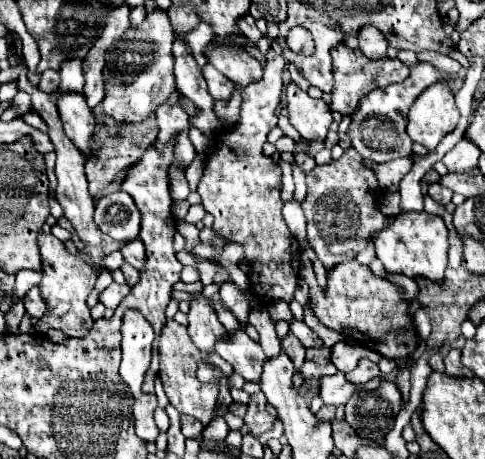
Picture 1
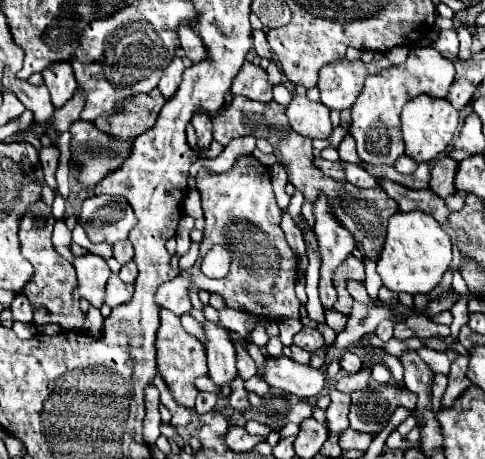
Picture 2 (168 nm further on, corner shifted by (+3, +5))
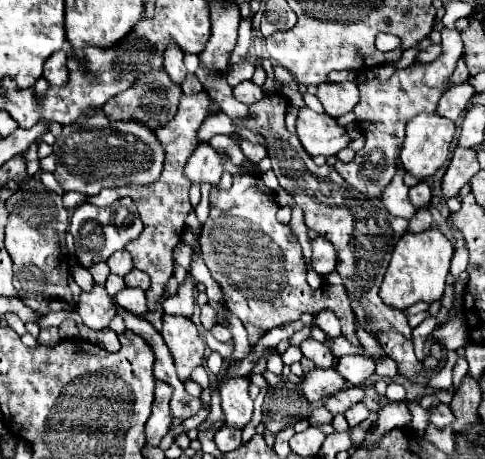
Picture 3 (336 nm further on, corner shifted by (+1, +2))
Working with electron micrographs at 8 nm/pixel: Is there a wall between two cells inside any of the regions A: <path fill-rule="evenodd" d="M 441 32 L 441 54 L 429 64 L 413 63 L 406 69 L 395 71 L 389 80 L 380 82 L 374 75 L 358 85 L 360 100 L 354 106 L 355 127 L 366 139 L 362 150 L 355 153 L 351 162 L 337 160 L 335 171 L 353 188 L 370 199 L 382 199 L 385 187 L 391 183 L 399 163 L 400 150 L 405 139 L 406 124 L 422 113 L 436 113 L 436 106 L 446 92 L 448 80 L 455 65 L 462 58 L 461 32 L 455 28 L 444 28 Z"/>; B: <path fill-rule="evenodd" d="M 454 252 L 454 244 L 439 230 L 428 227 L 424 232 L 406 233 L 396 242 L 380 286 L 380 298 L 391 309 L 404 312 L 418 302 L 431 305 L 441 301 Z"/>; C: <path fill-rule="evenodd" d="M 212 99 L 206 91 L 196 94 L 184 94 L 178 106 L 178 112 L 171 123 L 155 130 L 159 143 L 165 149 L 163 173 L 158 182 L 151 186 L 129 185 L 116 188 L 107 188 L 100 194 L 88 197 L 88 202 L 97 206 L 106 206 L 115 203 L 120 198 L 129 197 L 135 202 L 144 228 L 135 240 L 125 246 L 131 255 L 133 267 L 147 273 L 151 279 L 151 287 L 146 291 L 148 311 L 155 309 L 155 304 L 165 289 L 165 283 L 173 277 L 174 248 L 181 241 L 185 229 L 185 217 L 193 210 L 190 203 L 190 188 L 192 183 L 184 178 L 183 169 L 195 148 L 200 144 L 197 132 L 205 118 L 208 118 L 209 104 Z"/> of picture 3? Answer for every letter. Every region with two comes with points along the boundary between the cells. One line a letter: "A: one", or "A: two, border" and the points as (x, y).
A: one
B: one
C: one

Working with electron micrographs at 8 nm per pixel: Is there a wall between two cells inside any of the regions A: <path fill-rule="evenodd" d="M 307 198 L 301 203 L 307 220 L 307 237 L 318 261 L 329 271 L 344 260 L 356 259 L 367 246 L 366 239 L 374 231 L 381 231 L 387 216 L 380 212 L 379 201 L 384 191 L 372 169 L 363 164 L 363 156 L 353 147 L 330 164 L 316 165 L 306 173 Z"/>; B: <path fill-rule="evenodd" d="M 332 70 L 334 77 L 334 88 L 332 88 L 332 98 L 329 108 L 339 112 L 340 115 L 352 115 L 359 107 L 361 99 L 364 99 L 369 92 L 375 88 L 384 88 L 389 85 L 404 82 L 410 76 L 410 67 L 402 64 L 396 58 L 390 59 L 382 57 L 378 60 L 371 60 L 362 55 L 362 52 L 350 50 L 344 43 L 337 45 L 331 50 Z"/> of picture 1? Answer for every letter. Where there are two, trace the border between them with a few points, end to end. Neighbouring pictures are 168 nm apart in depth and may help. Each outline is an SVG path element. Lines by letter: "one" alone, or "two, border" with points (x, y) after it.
A: one
B: one

